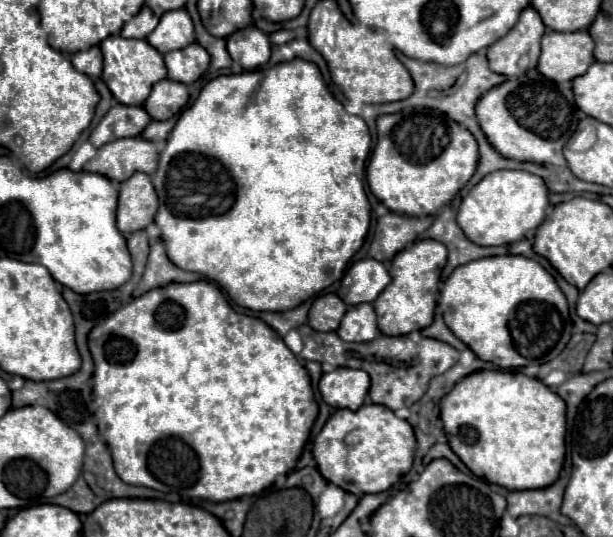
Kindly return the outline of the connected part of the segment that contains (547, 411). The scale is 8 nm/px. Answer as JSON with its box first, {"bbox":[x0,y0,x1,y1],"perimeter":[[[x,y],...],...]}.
{"bbox":[441,371,565,491],"perimeter":[[[475,371],[467,377],[463,377],[443,399],[441,399],[441,421],[443,421],[443,429],[445,435],[449,439],[449,447],[459,455],[459,459],[481,479],[507,487],[510,491],[521,491],[529,489],[543,489],[549,487],[551,483],[555,483],[555,479],[559,477],[559,471],[565,463],[565,403],[563,399],[559,399],[559,395],[555,391],[551,391],[543,381],[535,379],[535,377],[527,377],[521,371]]]}

